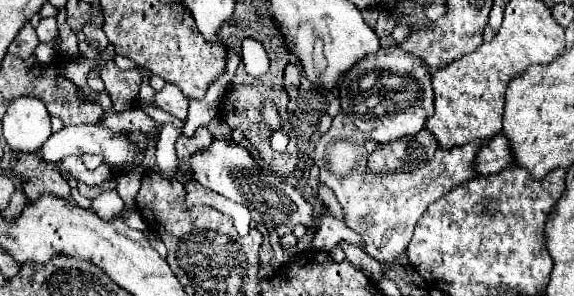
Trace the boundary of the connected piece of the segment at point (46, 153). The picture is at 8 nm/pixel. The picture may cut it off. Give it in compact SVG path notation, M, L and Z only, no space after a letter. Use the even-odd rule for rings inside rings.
M85 124L85 126L65 126L63 130L49 136L49 140L41 146L41 156L45 162L59 162L65 156L83 156L83 154L99 154L103 156L111 166L119 168L123 164L129 164L139 156L137 144L133 144L123 132L113 132L109 128L103 128L99 124Z

